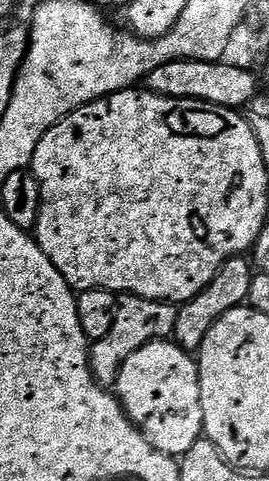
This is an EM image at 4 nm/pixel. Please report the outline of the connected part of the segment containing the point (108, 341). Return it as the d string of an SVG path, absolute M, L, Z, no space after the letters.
M128 294L122 295L117 302L117 309L115 310L115 323L111 326L105 337L92 341L89 350L89 369L93 372L99 383L104 388L112 389L116 385L119 378L120 368L123 366L127 358L137 350L147 346L148 343L153 343L156 340L168 340L172 337L175 330L175 318L177 317L178 305L168 304L165 300L152 300L151 298L143 298L142 296L130 296Z

